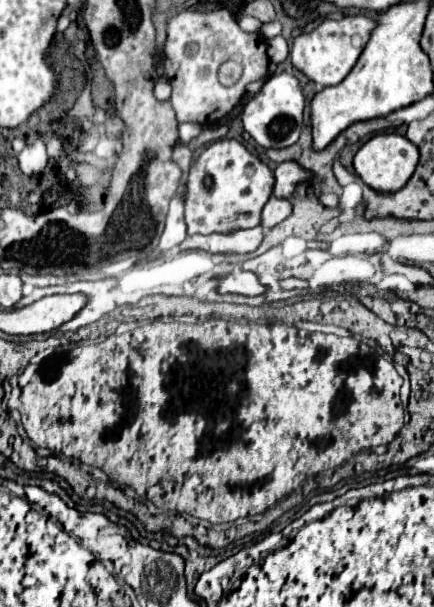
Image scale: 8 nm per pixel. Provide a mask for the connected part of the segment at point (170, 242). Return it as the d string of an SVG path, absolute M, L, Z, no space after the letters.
M174 197L170 201L170 211L166 215L166 229L162 233L160 251L170 251L178 247L186 239L186 223L184 223L184 201L180 197Z

